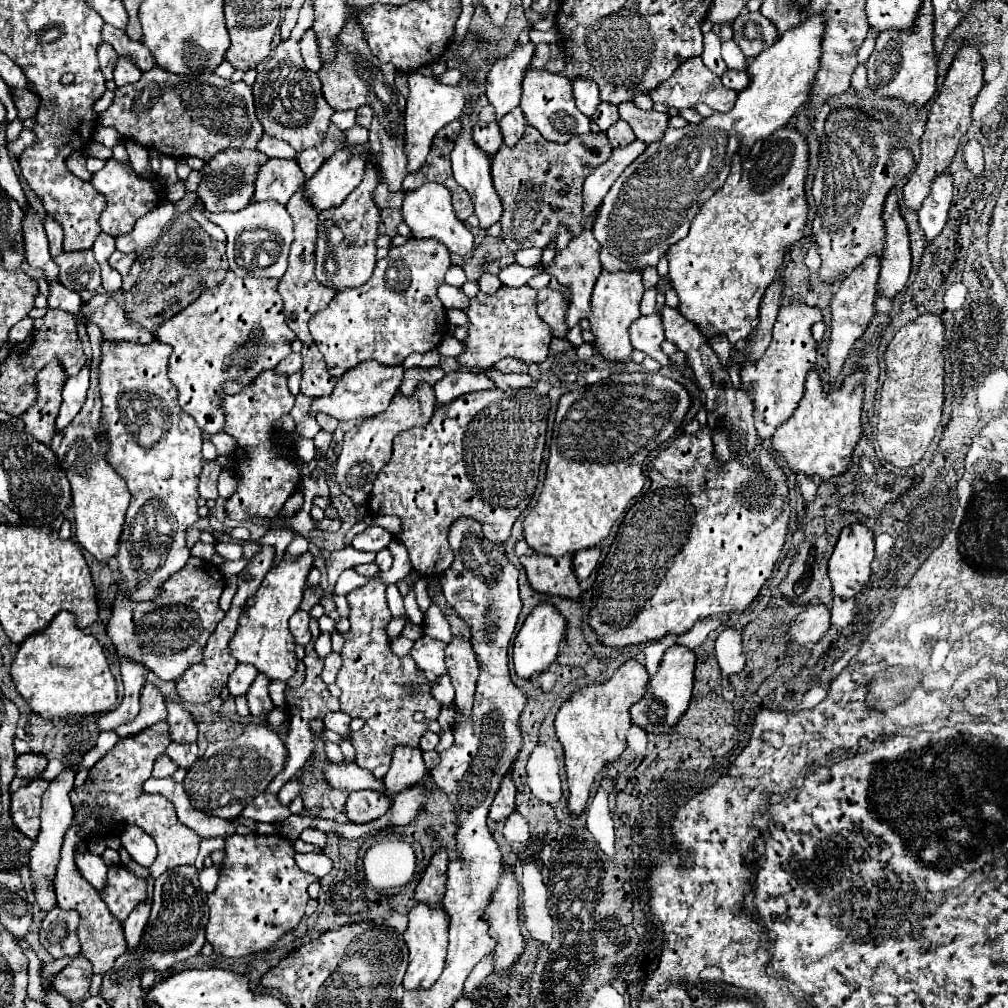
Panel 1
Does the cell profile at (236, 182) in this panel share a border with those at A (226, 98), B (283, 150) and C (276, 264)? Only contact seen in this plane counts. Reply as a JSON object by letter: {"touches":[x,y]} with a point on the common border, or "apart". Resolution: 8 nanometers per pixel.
{"A":{"touches":[230,148]},"B":{"touches":[262,152]},"C":{"touches":[212,212]}}

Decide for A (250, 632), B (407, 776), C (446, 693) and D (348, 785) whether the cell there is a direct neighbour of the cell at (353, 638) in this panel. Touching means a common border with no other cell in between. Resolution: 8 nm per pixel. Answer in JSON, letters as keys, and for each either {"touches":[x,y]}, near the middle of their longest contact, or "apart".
{"A":"apart","B":{"touches":[391,754]},"C":{"touches":[434,698]},"D":{"touches":[369,771]}}

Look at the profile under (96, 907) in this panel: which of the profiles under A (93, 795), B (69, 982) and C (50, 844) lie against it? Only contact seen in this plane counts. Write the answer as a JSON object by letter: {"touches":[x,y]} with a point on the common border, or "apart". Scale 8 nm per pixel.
{"A":{"touches":[78,836]},"B":{"touches":[89,962]},"C":{"touches":[57,864]}}

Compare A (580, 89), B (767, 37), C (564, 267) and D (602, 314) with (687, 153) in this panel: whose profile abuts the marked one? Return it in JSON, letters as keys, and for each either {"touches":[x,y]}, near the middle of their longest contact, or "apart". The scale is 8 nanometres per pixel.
{"A":"apart","B":{"touches":[764,48]},"C":{"touches":[599,249]},"D":{"touches":[621,270]}}

